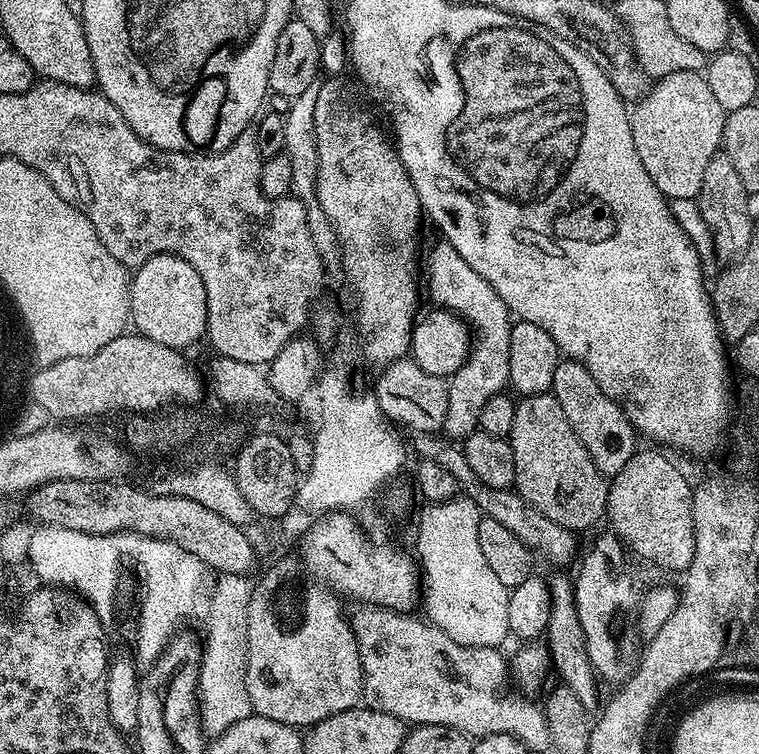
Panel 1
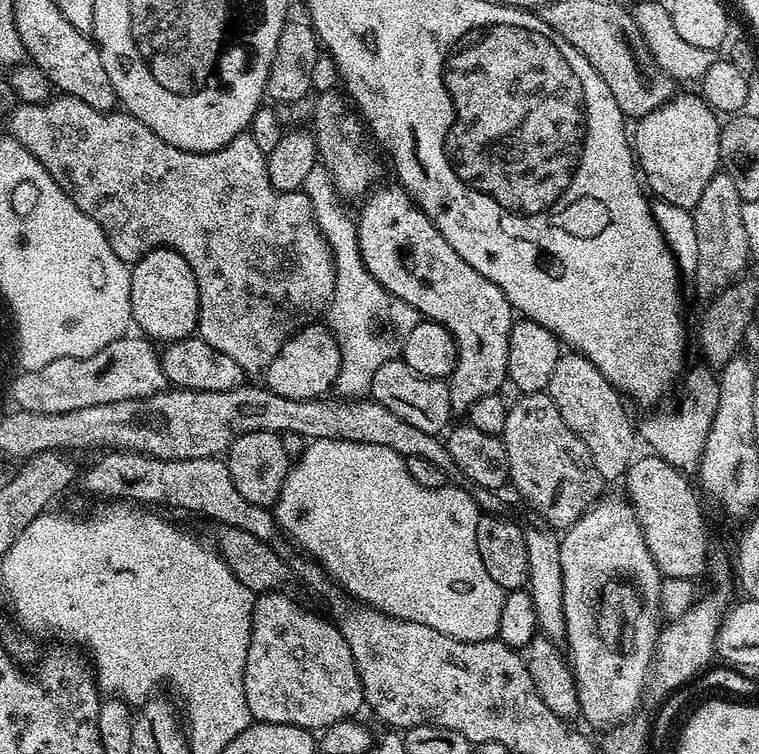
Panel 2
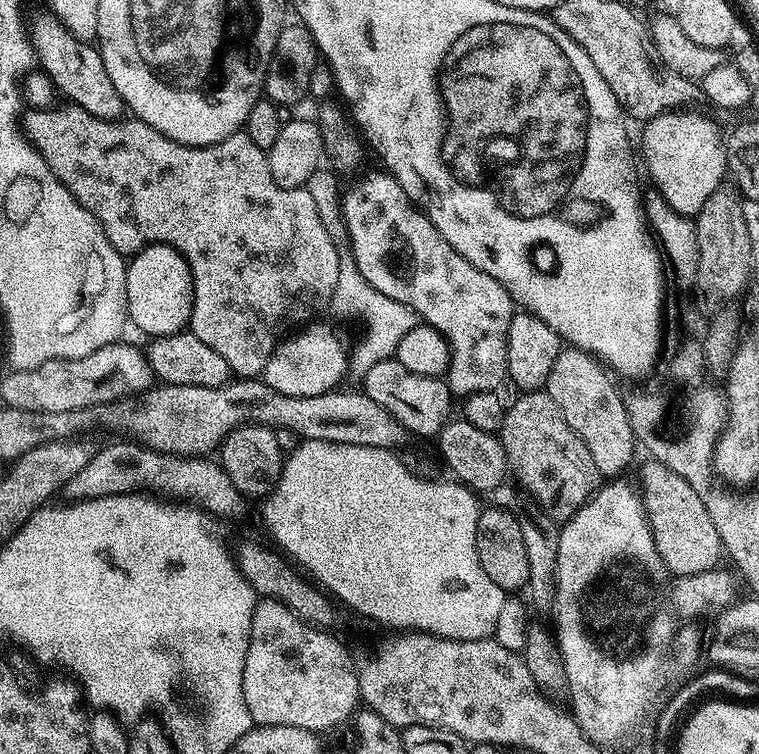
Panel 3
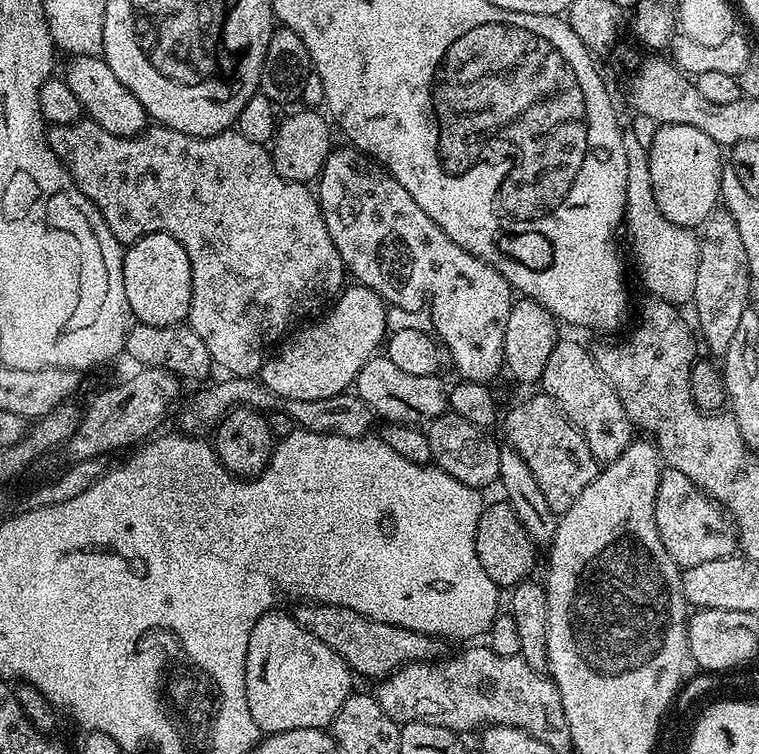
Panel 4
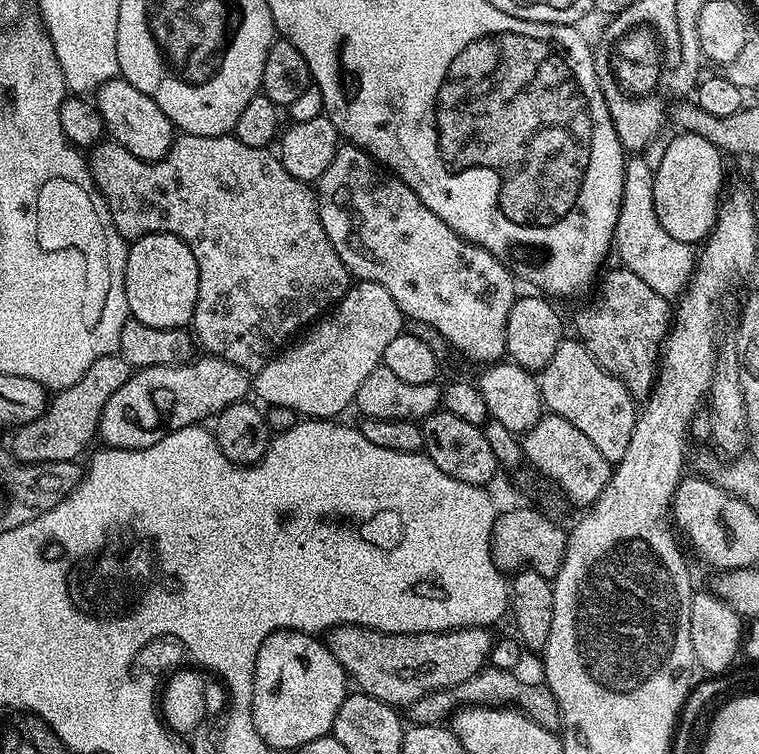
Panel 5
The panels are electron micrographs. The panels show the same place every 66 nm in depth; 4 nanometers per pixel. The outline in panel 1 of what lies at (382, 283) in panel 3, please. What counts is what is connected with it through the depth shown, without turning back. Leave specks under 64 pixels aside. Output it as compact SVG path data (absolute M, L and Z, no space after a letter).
M446 242L439 243L429 250L424 264L422 260L422 272L424 268L425 274L428 275L428 296L433 300L431 302L433 305L455 312L468 323L469 329L474 330L472 348L468 352L466 362L450 378L446 418L442 429L443 435L447 439L460 442L479 429L482 406L486 406L486 402L490 402L490 398L501 395L509 387L510 330L514 320L508 311L506 302L502 302L502 298L498 298L498 290L494 290L494 286L490 286L490 282L486 282L486 278L482 278L482 274L478 274L478 270L474 270L474 266L470 266L470 262L466 262L462 258L462 254L458 254L458 250L454 250L454 246L450 246Z

